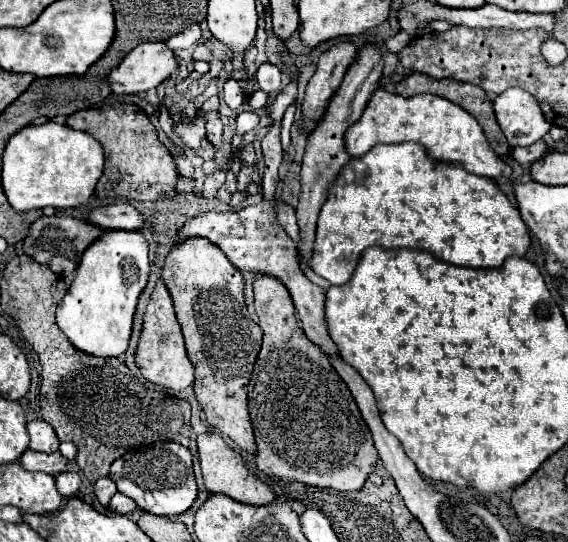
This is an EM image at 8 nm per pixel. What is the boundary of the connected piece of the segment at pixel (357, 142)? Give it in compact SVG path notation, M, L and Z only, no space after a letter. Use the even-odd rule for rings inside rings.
M377 88L359 122L355 122L345 134L347 152L351 156L361 156L367 154L375 144L397 144L397 142L425 144L425 148L435 160L461 162L469 172L479 176L497 180L499 176L503 176L505 170L507 176L511 176L511 168L491 150L477 120L457 104L441 96L425 94L425 96L403 98L399 94L387 92L385 88Z

